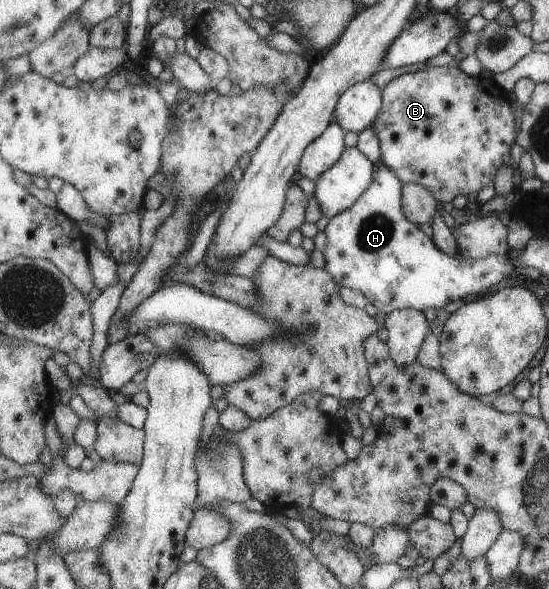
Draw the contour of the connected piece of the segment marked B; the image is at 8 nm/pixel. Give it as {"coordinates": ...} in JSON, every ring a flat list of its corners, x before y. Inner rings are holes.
{"coordinates":[[444,64,443,66,418,69,417,71,413,71,413,73,405,72,391,79,384,86,383,91,380,113,376,115,371,125,379,142,380,159,396,174,401,183,411,182,412,184,419,184,426,187,440,207,451,202,456,195,467,196,469,193,477,193,481,187,485,187,485,185,493,181,493,177,495,177,495,173,497,173,497,169,499,169,501,165,514,167,511,163,511,157,509,157,509,145,511,145,513,139,515,139,515,131,513,131,515,119,513,119,513,113,511,113,511,109,509,109,507,93,501,89,501,95,499,95,499,87,495,85,494,81,491,81,491,76,485,77,485,85,483,85,482,77,469,77,469,85,467,85,467,75,465,75,465,73,461,73,459,69,455,69,455,66]]}

